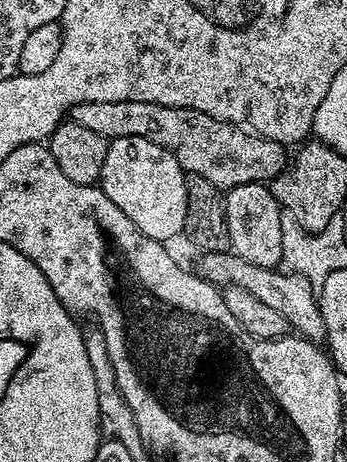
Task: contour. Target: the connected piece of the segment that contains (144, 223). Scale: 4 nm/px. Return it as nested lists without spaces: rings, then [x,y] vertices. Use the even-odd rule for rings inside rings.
[[[124,136],[113,139],[106,147],[100,188],[144,236],[166,244],[186,228],[186,175],[176,156],[160,148],[160,144],[152,144],[152,140],[140,136]]]

